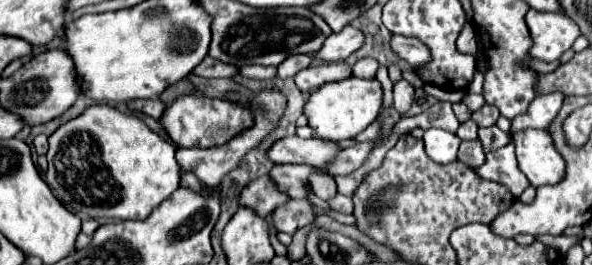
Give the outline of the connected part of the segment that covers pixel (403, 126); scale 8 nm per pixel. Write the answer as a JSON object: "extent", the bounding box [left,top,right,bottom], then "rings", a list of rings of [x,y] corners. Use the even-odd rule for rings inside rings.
{"extent":[397,101,459,133],"rings":[[[439,101],[439,103],[435,103],[433,107],[425,109],[421,115],[403,117],[401,123],[397,123],[397,131],[401,131],[401,133],[411,133],[415,127],[421,127],[421,129],[439,127],[439,129],[445,129],[445,131],[455,133],[457,127],[459,127],[459,121],[457,121],[457,117],[453,115],[451,103]]]}

